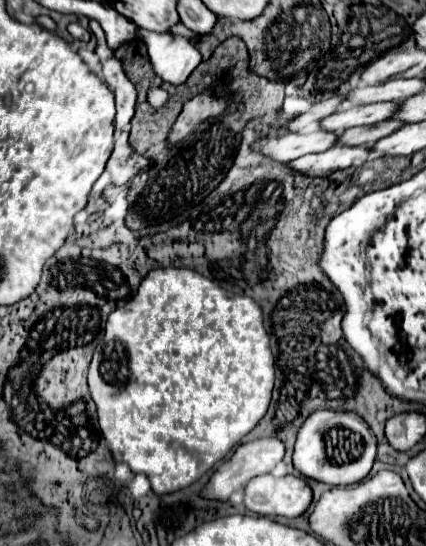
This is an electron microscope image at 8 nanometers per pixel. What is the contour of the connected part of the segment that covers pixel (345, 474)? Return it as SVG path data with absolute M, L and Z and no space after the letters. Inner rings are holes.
M314 411L298 431L294 467L308 479L334 487L360 483L376 459L376 437L362 417L350 411Z

